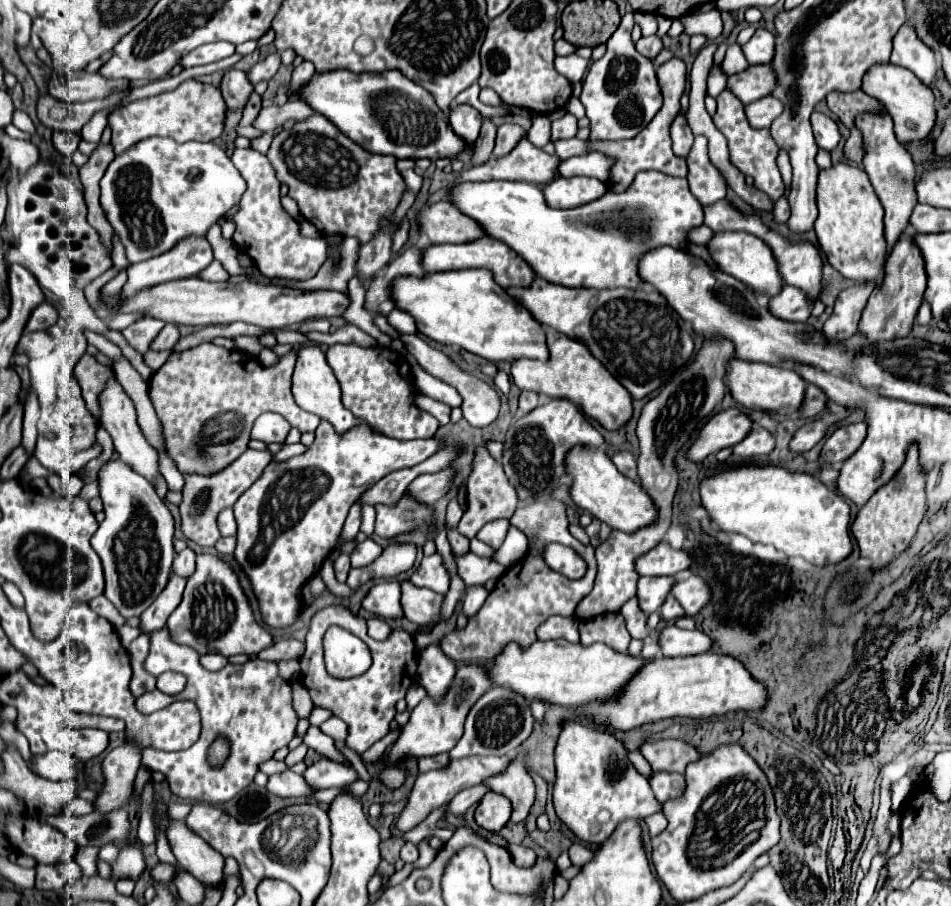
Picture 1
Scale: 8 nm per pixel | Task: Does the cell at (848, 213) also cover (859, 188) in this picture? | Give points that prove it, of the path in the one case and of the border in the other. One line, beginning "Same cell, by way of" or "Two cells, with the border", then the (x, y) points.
Same cell, by way of (845, 204)

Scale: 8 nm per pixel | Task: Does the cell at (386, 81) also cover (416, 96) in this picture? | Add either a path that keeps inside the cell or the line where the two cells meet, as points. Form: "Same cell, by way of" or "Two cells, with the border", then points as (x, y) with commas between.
Same cell, by way of (402, 85)

